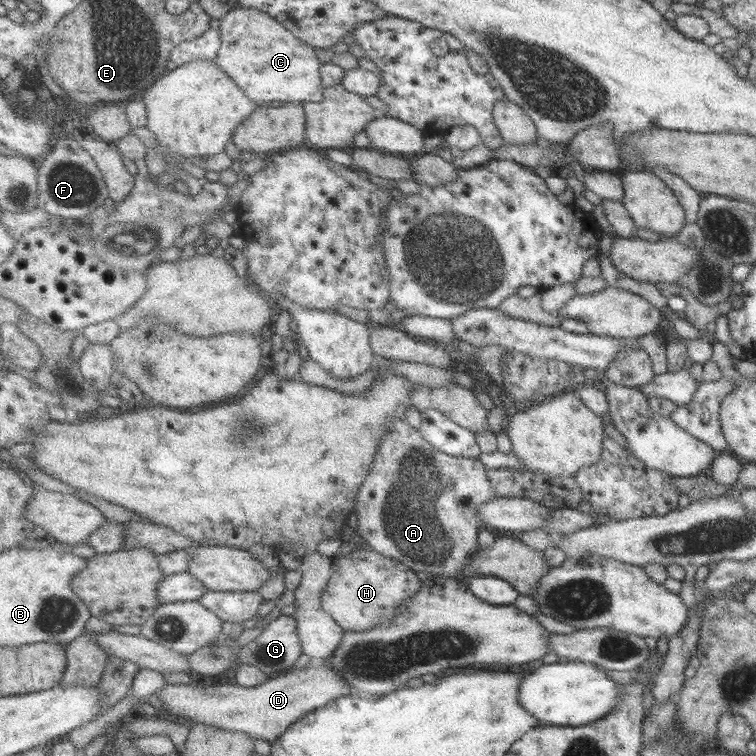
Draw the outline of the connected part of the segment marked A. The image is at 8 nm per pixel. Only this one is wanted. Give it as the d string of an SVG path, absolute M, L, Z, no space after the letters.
M406 420L392 422L357 497L355 512L359 541L383 556L401 561L413 570L435 576L462 578L462 572L472 556L482 550L479 536L484 527L477 511L498 497L489 482L487 470L481 460L441 452L423 436L420 429L413 428Z

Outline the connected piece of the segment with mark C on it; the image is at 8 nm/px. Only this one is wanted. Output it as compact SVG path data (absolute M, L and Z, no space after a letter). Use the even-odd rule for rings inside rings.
M257 9L231 10L220 22L223 44L215 59L217 63L257 104L281 101L312 103L324 99L321 60L315 47L295 36L273 16Z

